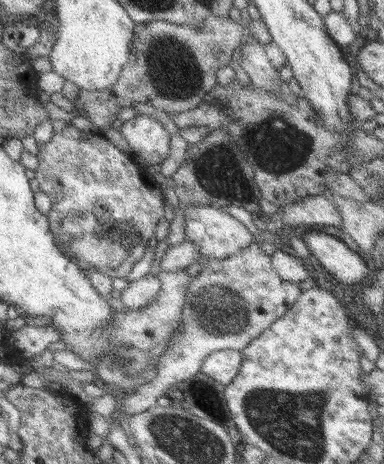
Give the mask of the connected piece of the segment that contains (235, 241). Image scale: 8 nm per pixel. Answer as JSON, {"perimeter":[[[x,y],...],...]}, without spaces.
{"perimeter":[[[197,204],[183,211],[184,239],[192,242],[198,248],[199,255],[204,255],[208,260],[219,260],[238,253],[246,245],[255,243],[256,239],[228,213],[209,204]]]}

